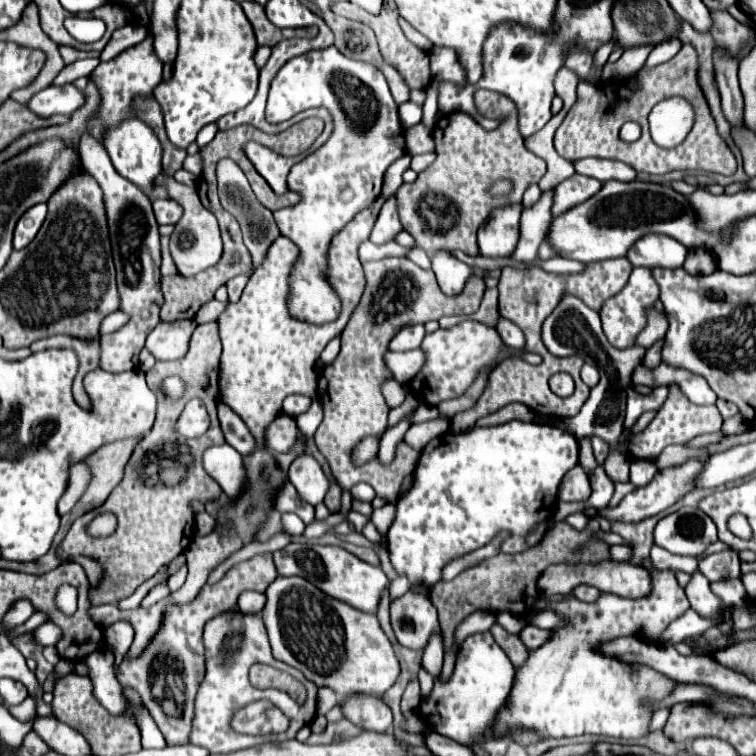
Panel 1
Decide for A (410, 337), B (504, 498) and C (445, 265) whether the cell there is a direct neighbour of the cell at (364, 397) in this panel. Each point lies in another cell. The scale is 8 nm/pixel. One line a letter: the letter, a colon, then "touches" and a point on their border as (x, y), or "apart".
A: touches (401, 328)
B: touches (417, 462)
C: touches (443, 291)

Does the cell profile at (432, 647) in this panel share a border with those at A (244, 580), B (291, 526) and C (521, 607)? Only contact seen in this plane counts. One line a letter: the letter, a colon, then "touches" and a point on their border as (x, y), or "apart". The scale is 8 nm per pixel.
A: apart
B: apart
C: touches (443, 641)

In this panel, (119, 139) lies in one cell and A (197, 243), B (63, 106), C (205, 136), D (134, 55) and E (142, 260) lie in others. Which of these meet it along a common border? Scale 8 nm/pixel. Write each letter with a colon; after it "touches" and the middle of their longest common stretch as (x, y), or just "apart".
A: touches (155, 177)
B: apart
C: apart
D: touches (114, 126)
E: touches (119, 173)

